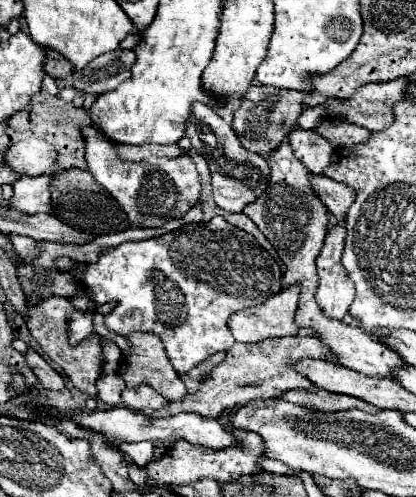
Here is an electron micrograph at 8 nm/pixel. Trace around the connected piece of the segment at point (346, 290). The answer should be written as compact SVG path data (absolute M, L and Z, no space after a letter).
M342 225L328 229L324 247L316 257L316 269L320 277L316 303L328 317L334 319L342 319L348 313L350 303L354 301L354 283L340 263L340 255L344 251L344 235L346 229Z

